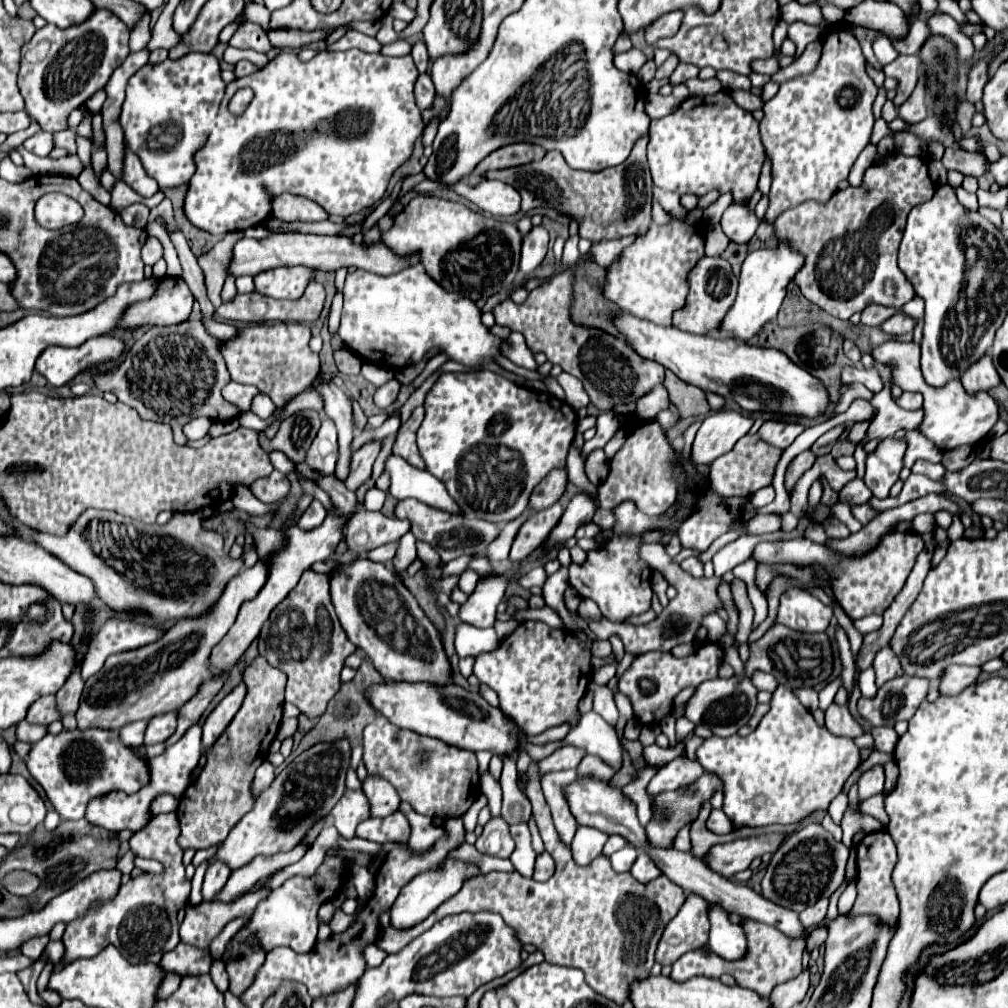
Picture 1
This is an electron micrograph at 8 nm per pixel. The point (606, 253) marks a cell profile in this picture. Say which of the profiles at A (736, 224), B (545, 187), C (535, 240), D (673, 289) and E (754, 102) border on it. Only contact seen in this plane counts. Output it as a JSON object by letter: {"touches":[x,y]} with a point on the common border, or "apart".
{"A":"apart","B":{"touches":[614,238]},"C":"apart","D":{"touches":[621,250]},"E":"apart"}

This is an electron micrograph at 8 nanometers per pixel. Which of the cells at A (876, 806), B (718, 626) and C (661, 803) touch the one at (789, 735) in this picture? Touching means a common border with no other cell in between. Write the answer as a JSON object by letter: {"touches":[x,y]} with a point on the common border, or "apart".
{"A":"apart","B":"apart","C":{"touches":[716,776]}}

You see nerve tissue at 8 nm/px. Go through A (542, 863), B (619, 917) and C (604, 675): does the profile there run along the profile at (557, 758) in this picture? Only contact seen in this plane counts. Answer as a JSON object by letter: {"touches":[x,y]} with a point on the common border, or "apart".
{"A":"apart","B":{"touches":[538,767]},"C":"apart"}

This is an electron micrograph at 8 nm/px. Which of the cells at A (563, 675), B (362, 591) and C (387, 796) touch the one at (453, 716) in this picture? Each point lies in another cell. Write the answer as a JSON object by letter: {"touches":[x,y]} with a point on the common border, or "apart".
{"A":{"touches":[511,719]},"B":{"touches":[417,680]},"C":"apart"}

